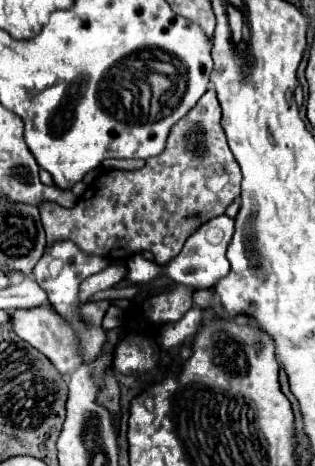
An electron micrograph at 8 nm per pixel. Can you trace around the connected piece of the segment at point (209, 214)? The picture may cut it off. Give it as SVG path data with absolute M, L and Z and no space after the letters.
M210 88L210 90L200 98L200 102L184 116L184 120L180 120L180 122L172 128L172 134L170 134L170 138L168 138L166 150L164 150L162 154L154 156L154 158L148 158L144 168L132 170L132 172L126 172L126 170L106 170L106 172L102 172L102 174L98 176L98 184L96 184L96 180L94 180L94 182L88 186L88 190L84 192L84 196L80 196L80 200L78 200L78 204L76 204L74 208L62 208L60 204L50 202L50 200L40 202L38 208L40 208L42 224L46 224L46 238L48 238L48 244L52 244L52 242L56 242L56 240L72 240L72 242L76 242L86 254L98 254L98 256L102 256L102 258L110 258L110 260L118 260L118 262L120 262L120 260L130 260L134 254L140 254L140 252L152 252L158 264L168 264L174 256L180 254L184 242L192 236L192 232L198 230L200 224L208 222L210 218L216 218L216 216L224 214L224 210L228 208L228 204L234 202L234 200L240 196L240 168L238 168L238 164L236 164L236 160L234 160L234 156L232 156L228 144L226 144L226 134L224 134L224 130L222 130L222 126L220 126L220 116L222 116L222 110L220 110L220 104L218 104L218 100L216 100L216 90Z

